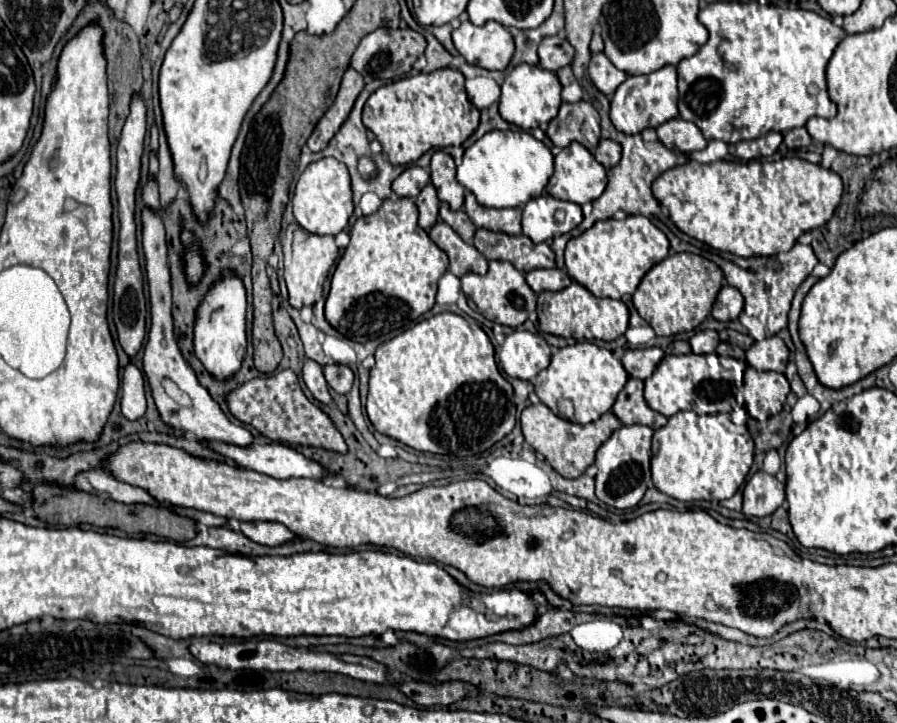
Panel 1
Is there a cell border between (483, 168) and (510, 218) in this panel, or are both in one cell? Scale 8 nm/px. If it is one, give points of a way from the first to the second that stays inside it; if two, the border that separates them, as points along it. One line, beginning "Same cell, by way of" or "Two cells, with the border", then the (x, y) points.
Two cells, with the border (465, 191), (472, 192), (477, 198), (478, 204), (488, 208), (506, 209), (523, 207)

